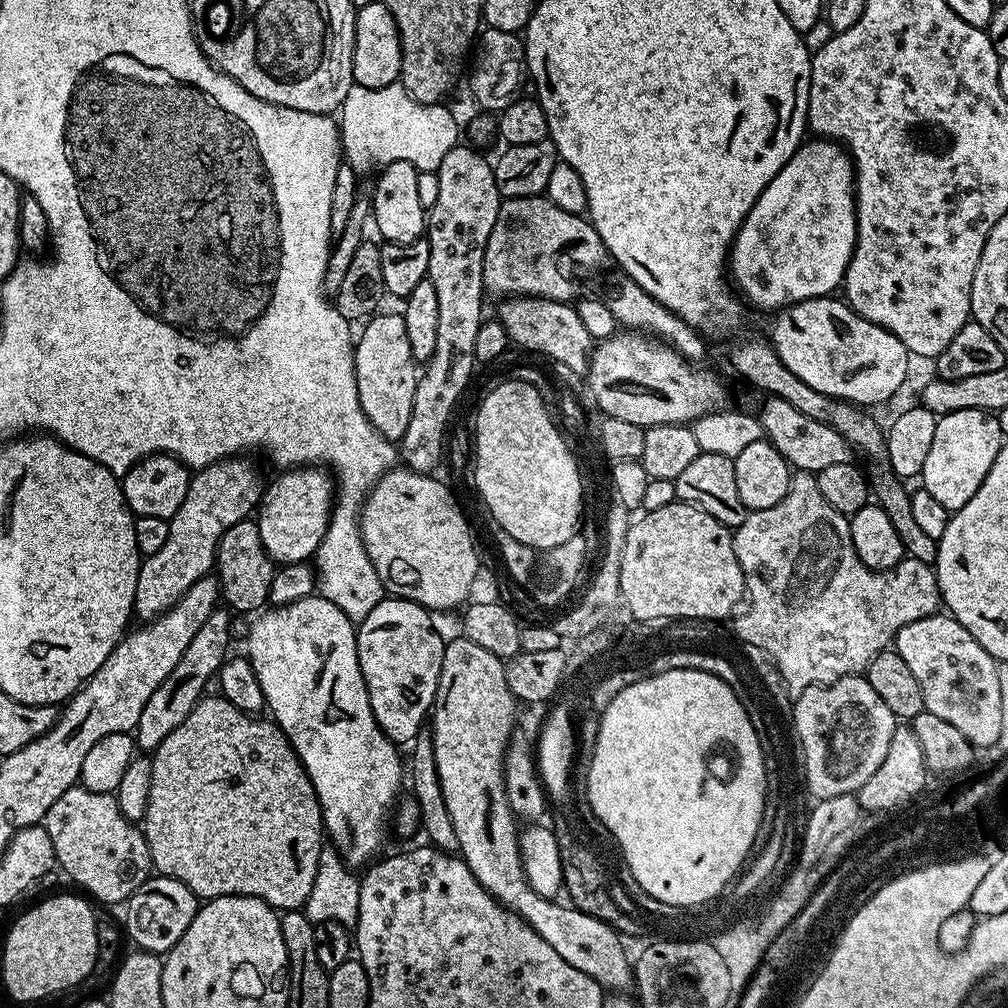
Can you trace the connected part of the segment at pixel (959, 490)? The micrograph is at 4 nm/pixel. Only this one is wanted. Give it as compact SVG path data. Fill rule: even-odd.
M954 410L939 417L930 454L926 454L923 491L934 494L934 499L942 502L949 514L958 511L974 498L974 494L978 494L978 486L982 486L986 474L990 474L994 458L998 458L1001 443L999 415L982 410Z

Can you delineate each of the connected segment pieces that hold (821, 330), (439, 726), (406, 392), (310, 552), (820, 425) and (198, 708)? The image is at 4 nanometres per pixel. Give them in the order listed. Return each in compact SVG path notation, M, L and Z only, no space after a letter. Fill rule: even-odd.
M819 296L775 313L770 343L791 373L824 395L869 406L884 404L904 384L908 349L880 324L863 320L843 299Z
M457 638L449 639L444 645L436 701L432 704L430 713L430 731L442 798L446 798L450 822L454 822L454 831L458 833L459 855L470 866L474 878L478 878L481 886L508 911L521 916L539 936L546 938L546 942L550 942L550 946L554 946L557 954L565 962L570 962L574 970L582 970L605 990L627 993L634 984L634 964L630 956L628 960L628 952L624 949L625 941L620 933L614 931L606 922L579 912L567 903L556 904L560 902L542 894L534 894L524 877L524 867L520 865L520 838L518 827L516 828L518 817L512 813L504 785L504 754L514 735L512 727L516 724L516 708L518 709L518 701L506 682L504 666L505 661L490 654L490 650L482 650L482 646L475 642Z
M399 311L383 312L373 315L361 327L365 327L361 332L359 329L354 344L358 402L378 434L382 434L385 440L399 442L406 434L414 406L418 361L412 356L410 338L406 338L403 315Z
M301 466L281 471L279 475L273 484L265 487L255 517L256 525L271 560L280 566L302 564L315 557L328 529L334 503L334 480L320 466Z
M770 396L765 400L761 412L758 412L765 437L793 469L815 474L826 470L829 466L846 465L855 461L855 449L829 423L802 414L783 399Z
M219 694L205 695L190 710L190 714L151 753L152 777L150 778L150 798L148 809L142 821L142 831L152 859L152 867L161 876L169 876L182 882L198 898L215 900L218 896L257 896L277 910L300 910L310 898L314 886L314 874L318 874L320 851L326 846L324 815L320 813L320 803L314 786L304 769L304 763L292 749L292 744L284 737L284 732L271 719L257 718L244 712L225 700Z

